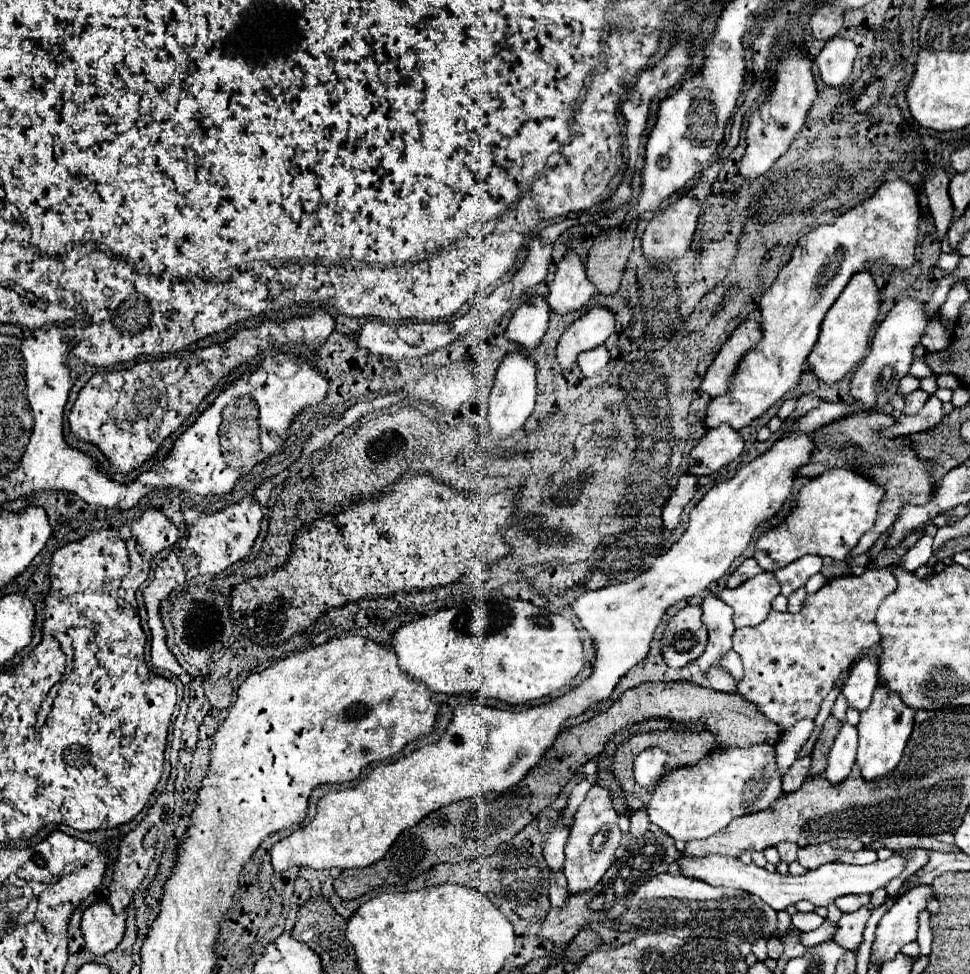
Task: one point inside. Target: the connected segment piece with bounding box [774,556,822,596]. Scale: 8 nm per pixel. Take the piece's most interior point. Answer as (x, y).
(791, 578)

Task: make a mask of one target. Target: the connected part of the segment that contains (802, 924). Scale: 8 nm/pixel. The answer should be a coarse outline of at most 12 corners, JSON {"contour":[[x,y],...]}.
{"contour":[[814,912],[794,914],[792,924],[800,932],[816,930],[824,918]]}

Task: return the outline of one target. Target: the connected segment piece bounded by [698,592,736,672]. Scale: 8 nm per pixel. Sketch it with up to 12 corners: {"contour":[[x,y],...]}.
{"contour":[[712,592],[702,622],[708,646],[698,658],[706,672],[732,648],[732,608]]}

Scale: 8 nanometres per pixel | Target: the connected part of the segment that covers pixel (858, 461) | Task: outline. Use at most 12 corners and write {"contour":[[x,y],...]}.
{"contour":[[876,410],[850,412],[810,432],[808,464],[856,470],[884,494],[874,534],[888,532],[902,506],[934,494],[932,464]]}

